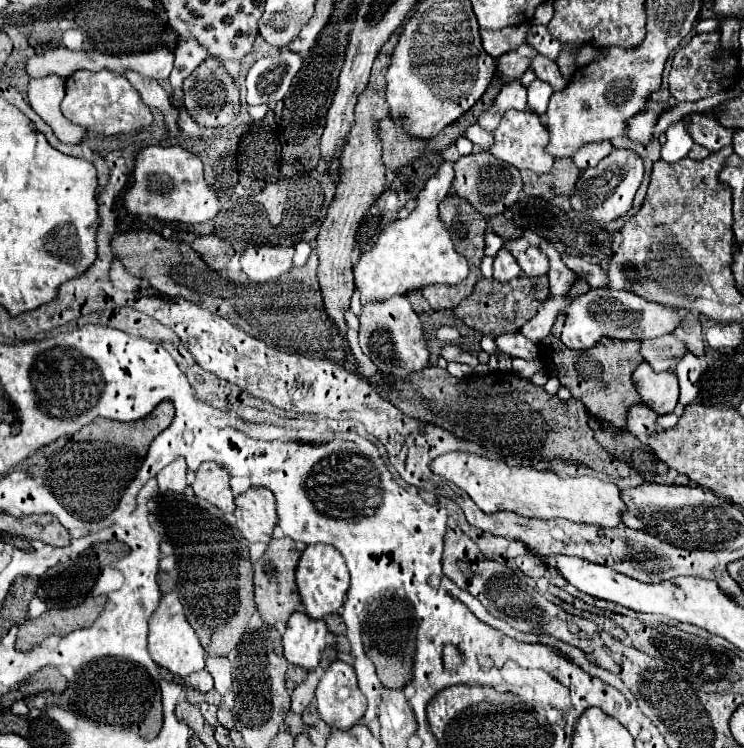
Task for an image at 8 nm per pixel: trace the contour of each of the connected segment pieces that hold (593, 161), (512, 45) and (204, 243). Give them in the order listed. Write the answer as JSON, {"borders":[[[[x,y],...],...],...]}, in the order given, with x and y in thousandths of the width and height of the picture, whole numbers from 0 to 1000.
{"borders":[[[[819,189],[810,191],[792,191],[784,194],[773,207],[770,207],[770,218],[778,226],[789,226],[789,223],[800,223],[810,210],[816,210],[824,202],[824,194]]],[[[711,31],[695,33],[695,36],[679,36],[671,41],[647,41],[647,55],[652,68],[663,76],[671,79],[673,74],[695,66],[700,57],[706,57],[711,41]]],[[[289,314],[265,317],[265,320],[257,325],[257,330],[259,330],[259,336],[265,336],[265,338],[273,344],[273,349],[276,349],[286,362],[294,362],[294,360],[305,357],[308,346],[310,346],[310,341],[313,341],[313,330],[310,330],[305,322],[289,317]]]]}

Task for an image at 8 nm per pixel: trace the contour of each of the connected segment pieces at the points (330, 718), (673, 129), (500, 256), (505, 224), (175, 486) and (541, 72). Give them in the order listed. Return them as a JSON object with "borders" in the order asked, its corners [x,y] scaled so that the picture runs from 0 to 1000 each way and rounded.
{"borders":[[[[448,884],[434,900],[426,924],[426,948],[431,961],[453,975],[474,972],[491,953],[493,934],[480,918],[480,905],[472,889]]],[[[915,156],[910,164],[899,167],[894,175],[894,183],[899,186],[899,218],[907,218],[918,210],[923,210],[926,199],[934,194],[929,178],[923,175],[923,156]]],[[[673,333],[665,344],[665,352],[663,352],[663,373],[679,378],[684,373],[692,373],[700,368],[700,357],[695,354],[692,344],[681,338],[681,333]]],[[[665,287],[665,290],[655,293],[655,298],[657,298],[657,303],[660,303],[671,317],[676,317],[679,322],[695,317],[695,303],[690,303],[690,298],[687,298],[679,287]]],[[[238,611],[235,616],[230,616],[222,627],[216,627],[216,630],[211,632],[214,654],[216,654],[216,656],[235,656],[235,659],[243,659],[243,656],[251,651],[249,632],[251,632],[249,614],[246,614],[246,611]]],[[[724,74],[724,76],[719,76],[719,79],[716,79],[714,92],[719,95],[722,106],[727,106],[727,108],[738,111],[738,114],[743,116],[743,122],[754,122],[754,119],[759,119],[762,106],[754,100],[754,95],[751,95],[751,90],[749,90],[749,84],[746,84],[746,82],[741,82],[741,79],[735,79],[735,76]]]]}

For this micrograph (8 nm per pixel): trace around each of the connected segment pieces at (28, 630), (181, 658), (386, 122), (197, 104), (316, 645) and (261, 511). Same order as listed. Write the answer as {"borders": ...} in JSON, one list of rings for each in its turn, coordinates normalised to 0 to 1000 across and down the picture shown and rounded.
{"borders":[[[[114,801],[112,806],[86,814],[69,814],[60,817],[50,828],[36,828],[26,836],[20,865],[23,870],[42,870],[47,862],[52,862],[66,849],[82,852],[124,836],[136,817],[134,806]]],[[[235,790],[216,798],[211,817],[200,828],[200,873],[211,889],[216,889],[243,905],[251,905],[254,900],[276,892],[276,870],[267,860],[265,846],[254,836],[249,817],[246,817],[246,809],[243,809]]],[[[663,103],[663,108],[660,108],[660,114],[655,116],[655,122],[649,124],[649,130],[647,130],[647,135],[641,135],[617,162],[612,162],[612,164],[606,164],[606,167],[601,167],[593,178],[587,178],[585,183],[577,183],[577,186],[566,186],[566,183],[558,183],[558,180],[550,180],[547,175],[542,175],[542,172],[536,172],[523,156],[517,156],[512,164],[509,164],[509,183],[512,183],[512,189],[515,189],[515,210],[517,210],[517,223],[520,226],[534,226],[534,223],[542,223],[542,221],[547,221],[547,218],[552,218],[558,210],[563,210],[566,205],[577,205],[577,202],[593,202],[593,199],[598,199],[603,191],[612,191],[614,189],[614,183],[620,183],[622,180],[622,175],[630,170],[630,167],[636,167],[636,164],[641,164],[641,156],[663,138],[663,130],[668,130],[668,124],[671,124],[671,119],[673,119],[673,108],[671,108],[671,103]]],[[[286,76],[276,79],[246,111],[246,140],[251,151],[259,156],[262,164],[270,170],[305,170],[316,162],[321,154],[324,138],[321,138],[321,119],[316,116],[313,106],[302,95],[302,90],[294,82],[286,82]]],[[[397,817],[380,846],[383,881],[394,889],[421,894],[429,889],[437,860],[440,836],[434,828],[418,828],[413,820]]],[[[337,651],[316,664],[319,705],[337,726],[364,723],[367,705],[372,699],[370,664],[359,651]]]]}

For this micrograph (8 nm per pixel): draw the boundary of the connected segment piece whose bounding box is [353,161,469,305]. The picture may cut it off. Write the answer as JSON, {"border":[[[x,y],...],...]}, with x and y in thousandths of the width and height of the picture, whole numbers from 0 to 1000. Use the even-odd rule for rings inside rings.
{"border":[[[598,215],[587,231],[571,245],[560,261],[560,274],[544,293],[531,293],[515,303],[507,325],[485,338],[474,368],[477,384],[485,392],[485,405],[512,405],[531,394],[547,394],[550,389],[574,381],[614,381],[630,368],[630,354],[620,338],[614,338],[598,298],[590,290],[587,274],[606,253],[609,215]]]}

